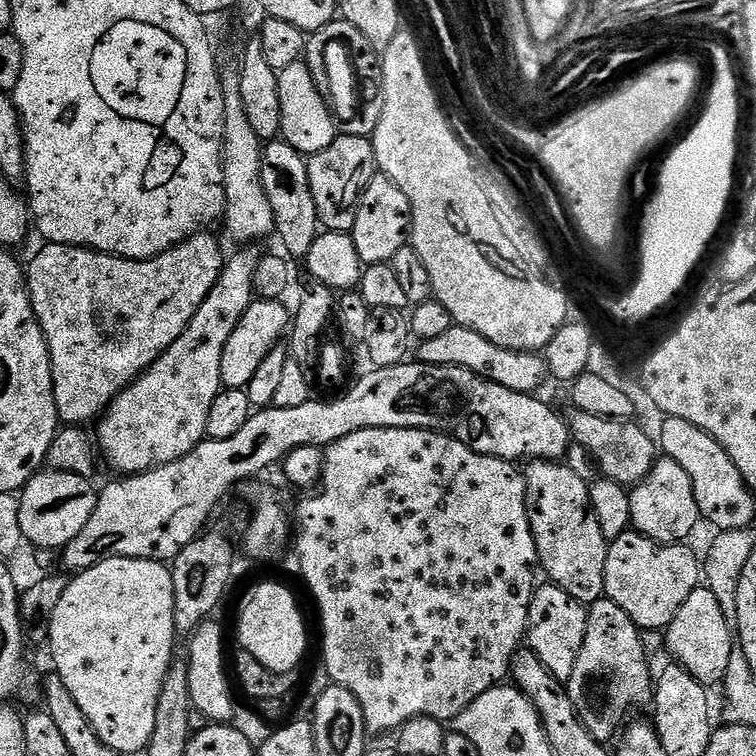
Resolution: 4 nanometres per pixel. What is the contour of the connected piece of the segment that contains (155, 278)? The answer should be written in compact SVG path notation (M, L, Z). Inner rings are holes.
M208 230L195 232L194 235L187 236L181 244L175 244L170 250L166 250L149 260L131 260L121 256L112 256L109 252L96 252L93 248L45 243L44 249L32 261L27 261L28 293L30 294L32 309L42 326L42 334L46 338L46 346L50 354L50 366L52 367L52 381L54 382L54 402L60 415L61 425L84 426L87 425L87 420L93 419L92 421L95 421L123 388L128 388L133 384L143 372L148 371L148 367L166 349L174 346L174 342L178 342L178 338L182 338L182 330L186 330L190 326L190 318L194 318L194 314L198 314L198 306L202 306L202 302L206 302L210 290L214 290L214 286L224 269L226 252L220 249L219 242L210 233L211 231Z

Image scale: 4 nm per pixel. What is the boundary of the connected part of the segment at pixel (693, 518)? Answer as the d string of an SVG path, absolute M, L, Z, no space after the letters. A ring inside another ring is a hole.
M667 458L657 459L649 473L631 489L630 514L632 515L631 527L641 536L656 540L659 544L678 544L687 541L689 539L687 536L695 530L696 523L701 523L702 520L698 502L694 502L694 486L690 482L690 474L686 474L686 470L678 466L678 462Z

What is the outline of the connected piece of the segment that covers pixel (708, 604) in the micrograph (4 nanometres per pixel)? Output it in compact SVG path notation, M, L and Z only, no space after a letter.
M707 586L696 588L694 594L686 598L682 610L674 614L674 622L668 624L663 636L664 644L672 655L671 659L694 674L700 684L713 686L712 684L719 685L723 681L726 666L730 666L734 630L726 622L726 614L722 614L718 598L714 598Z

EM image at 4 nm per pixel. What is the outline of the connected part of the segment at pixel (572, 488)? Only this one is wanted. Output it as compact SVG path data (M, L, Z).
M533 460L523 469L528 491L528 517L536 543L536 559L551 583L585 606L605 599L606 554L610 541L602 534L592 513L589 481L583 480L564 462Z

